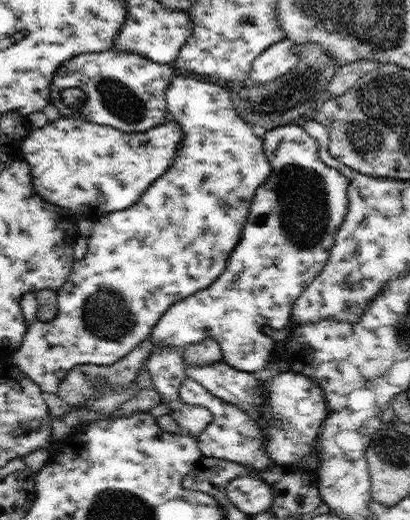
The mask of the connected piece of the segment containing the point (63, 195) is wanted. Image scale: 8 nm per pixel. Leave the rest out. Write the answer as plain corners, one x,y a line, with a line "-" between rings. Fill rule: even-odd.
65,88
61,92
61,101
72,109
72,115
60,116
53,122
48,121
43,128
29,130
27,137
20,141
20,154
31,168
33,190
39,198
49,206
69,209
77,216
97,222
102,215
135,205
150,184
169,169
182,143
183,130
170,114
166,115
163,124
147,132
127,133
111,126
95,125
80,116
84,100
85,92
81,88

